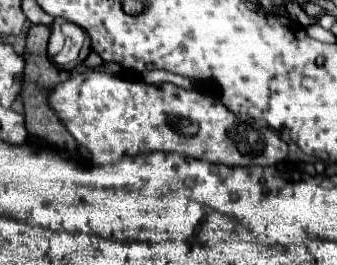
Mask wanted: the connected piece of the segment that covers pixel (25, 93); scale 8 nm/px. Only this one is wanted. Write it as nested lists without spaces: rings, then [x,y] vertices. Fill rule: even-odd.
[[[32,26],[28,32],[28,40],[26,40],[26,52],[24,52],[24,86],[22,86],[22,102],[24,102],[24,114],[26,114],[26,128],[32,136],[44,138],[60,148],[68,148],[68,152],[76,152],[76,140],[70,136],[70,132],[64,128],[64,124],[60,122],[60,118],[56,116],[56,112],[52,112],[50,104],[48,104],[48,96],[50,90],[56,88],[60,82],[66,80],[66,72],[58,70],[52,60],[46,54],[46,44],[50,38],[50,28],[48,26]]]

